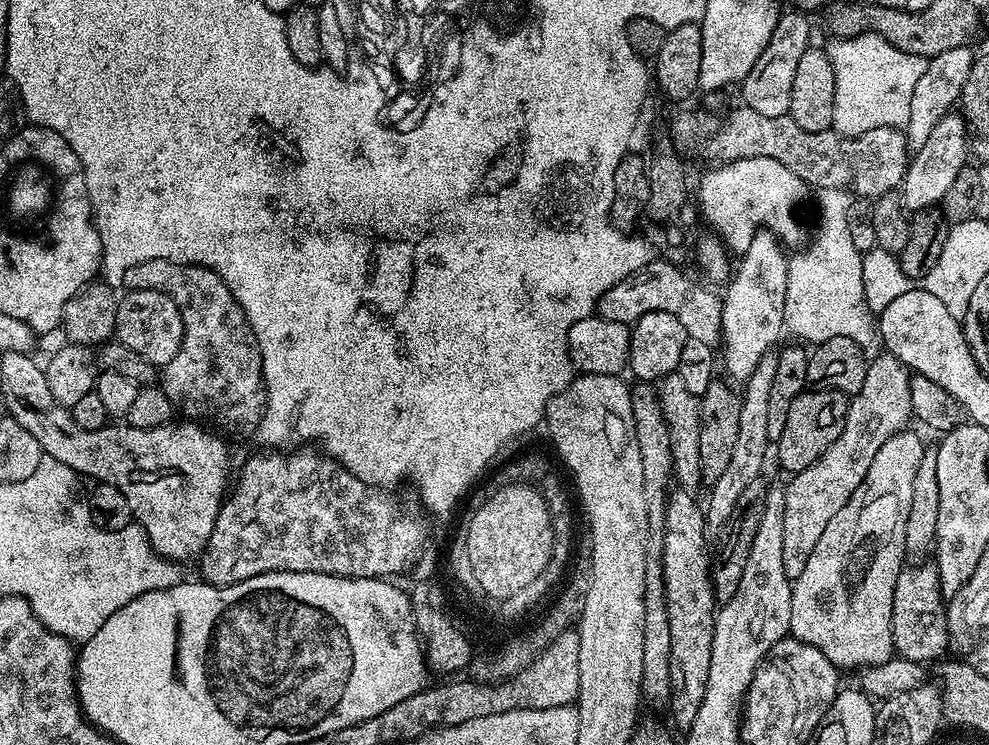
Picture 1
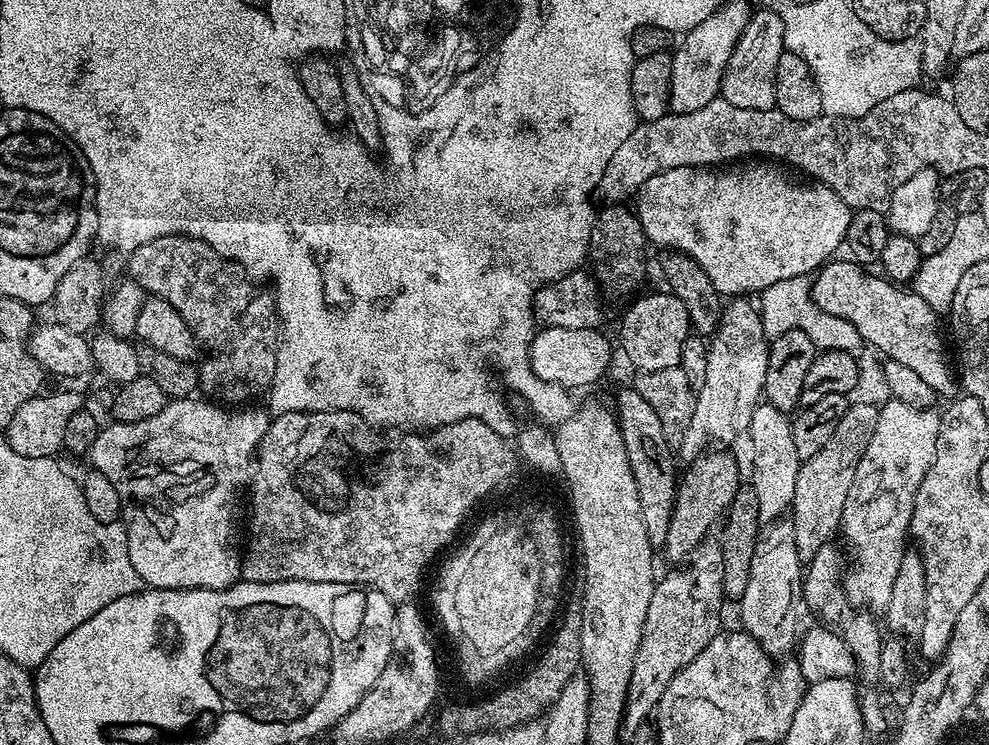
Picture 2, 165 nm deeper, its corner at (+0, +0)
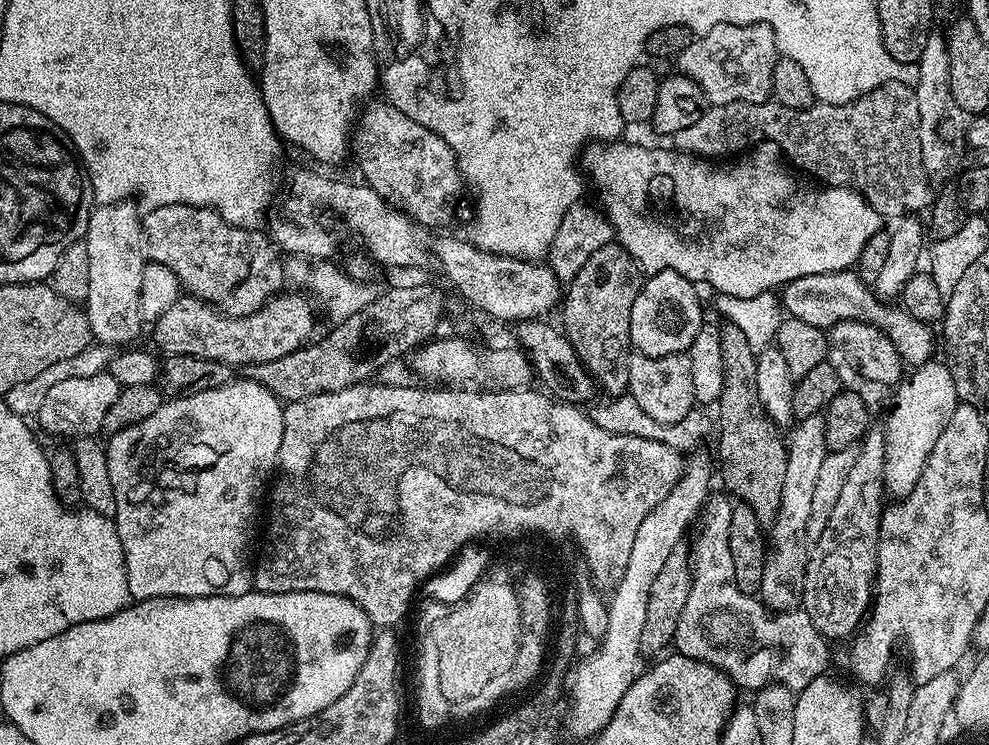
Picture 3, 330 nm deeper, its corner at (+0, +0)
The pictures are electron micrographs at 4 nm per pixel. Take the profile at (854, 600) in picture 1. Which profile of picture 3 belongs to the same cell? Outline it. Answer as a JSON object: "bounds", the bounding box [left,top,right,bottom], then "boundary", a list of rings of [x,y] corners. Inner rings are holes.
{"bounds":[882,362,958,498],"boundary":[[[929,362],[920,367],[913,367],[899,384],[895,385],[896,397],[892,400],[892,409],[888,412],[888,421],[882,424],[886,438],[886,470],[884,471],[884,490],[889,497],[903,498],[914,490],[918,478],[922,474],[922,466],[926,466],[926,458],[930,458],[930,450],[938,443],[942,430],[946,430],[946,422],[950,422],[950,414],[954,414],[958,397],[954,378],[950,374],[947,363]]]}

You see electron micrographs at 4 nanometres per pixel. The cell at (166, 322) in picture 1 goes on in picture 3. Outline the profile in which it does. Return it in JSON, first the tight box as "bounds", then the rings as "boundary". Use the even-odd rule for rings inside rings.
{"bounds":[152,291,316,366],"boundary":[[[299,291],[287,292],[273,296],[249,316],[228,316],[197,296],[181,294],[174,306],[154,321],[153,328],[156,329],[152,336],[156,339],[155,347],[168,356],[210,358],[233,366],[286,358],[286,354],[296,352],[313,339],[312,327],[316,324],[316,316],[312,313],[313,301]]]}

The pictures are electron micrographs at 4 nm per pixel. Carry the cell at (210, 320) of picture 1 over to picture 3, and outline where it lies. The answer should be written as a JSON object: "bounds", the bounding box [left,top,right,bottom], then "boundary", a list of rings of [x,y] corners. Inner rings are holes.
{"bounds":[143,204,286,316],"boundary":[[[189,204],[158,206],[143,213],[144,254],[153,264],[166,266],[175,274],[187,295],[197,296],[228,316],[249,316],[285,287],[286,264],[275,244],[263,231],[239,228],[222,218],[212,208]]]}

